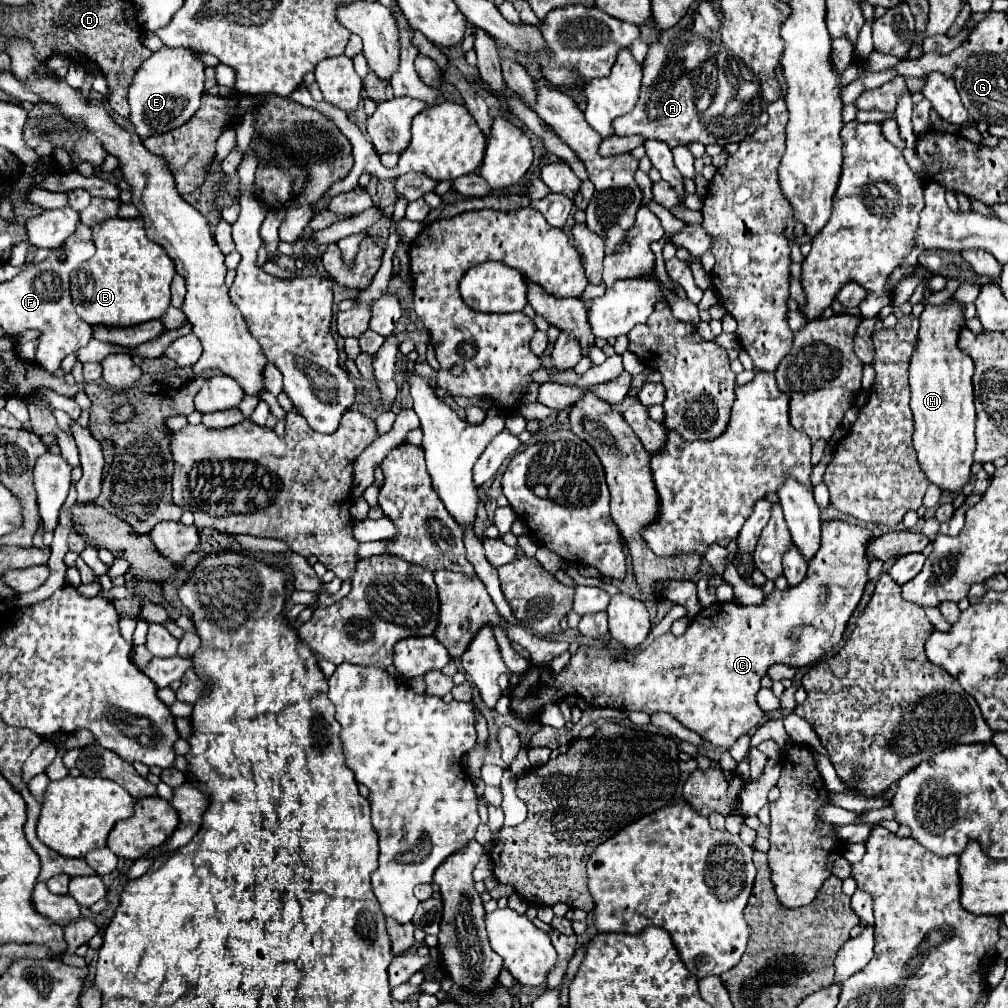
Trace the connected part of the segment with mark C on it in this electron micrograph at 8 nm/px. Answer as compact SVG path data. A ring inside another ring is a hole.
M830 519L822 523L820 549L808 561L808 573L802 583L796 587L786 587L784 591L774 589L766 595L762 605L736 605L736 603L714 603L702 609L688 625L686 633L676 637L664 633L654 639L642 653L630 657L612 659L606 647L594 649L580 645L576 655L572 655L568 667L560 675L548 671L548 667L532 667L526 671L518 687L512 691L512 713L528 721L540 713L546 703L556 703L568 695L580 695L588 705L596 707L614 707L624 711L668 711L684 727L698 733L704 741L714 747L730 749L738 737L750 733L758 727L762 719L762 709L758 707L756 693L760 691L760 679L766 675L768 667L774 663L792 665L796 669L814 665L822 655L836 647L844 635L846 623L858 607L864 589L868 585L868 557L866 549L872 541L872 533L860 525L850 525L842 519Z

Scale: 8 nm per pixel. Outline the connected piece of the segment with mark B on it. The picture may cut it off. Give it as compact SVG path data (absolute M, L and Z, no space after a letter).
M106 219L92 227L96 255L70 275L74 309L92 327L132 327L160 319L170 307L170 283L176 275L172 259L146 237L142 219Z

